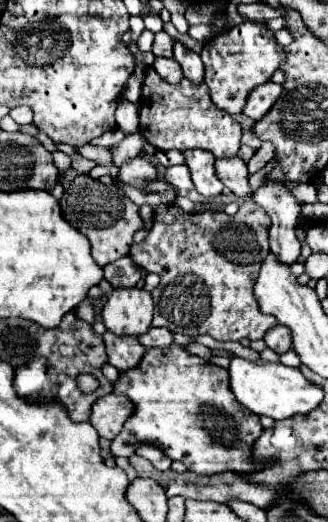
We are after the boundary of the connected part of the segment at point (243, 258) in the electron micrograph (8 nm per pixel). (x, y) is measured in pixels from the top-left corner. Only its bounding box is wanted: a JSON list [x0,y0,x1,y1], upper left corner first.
[129,200,279,342]

